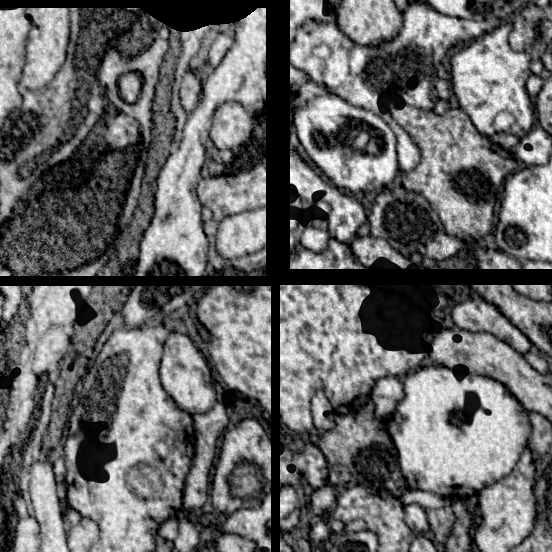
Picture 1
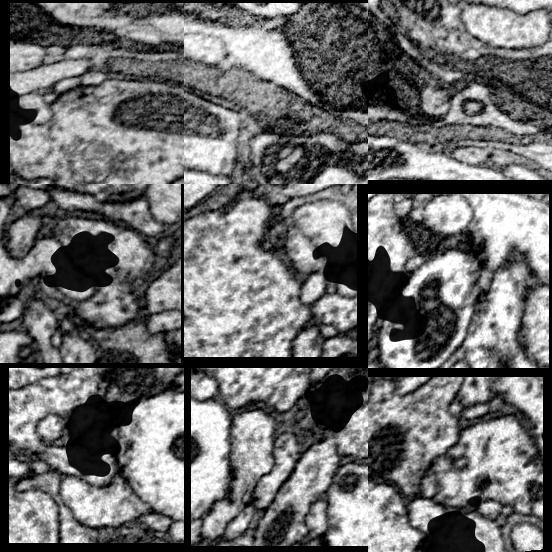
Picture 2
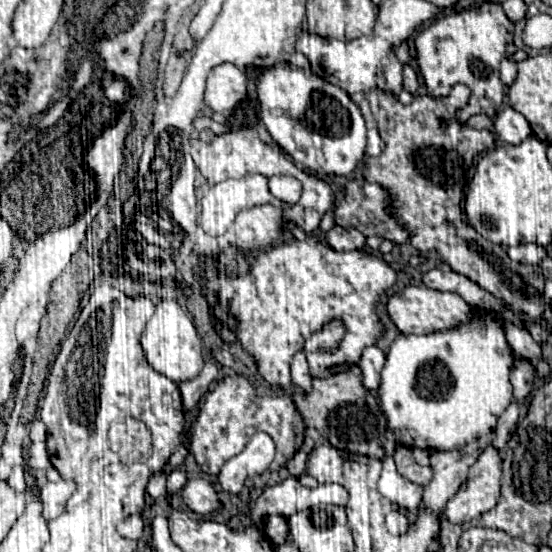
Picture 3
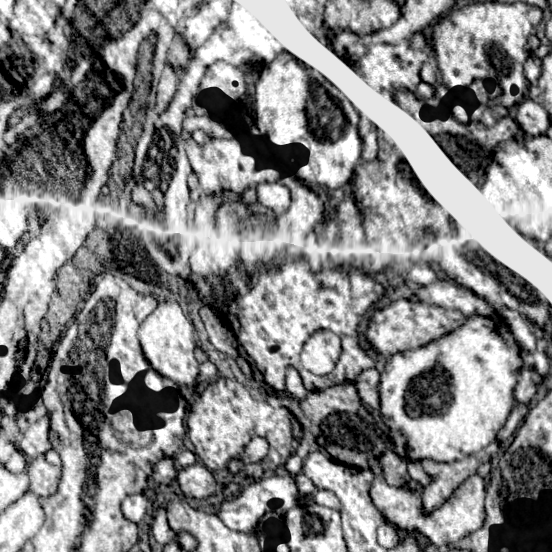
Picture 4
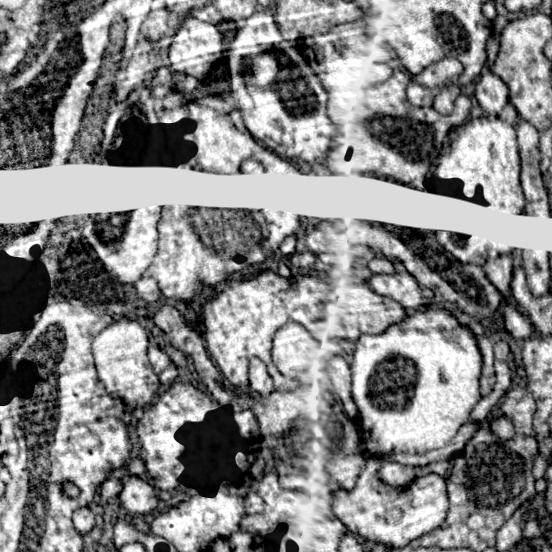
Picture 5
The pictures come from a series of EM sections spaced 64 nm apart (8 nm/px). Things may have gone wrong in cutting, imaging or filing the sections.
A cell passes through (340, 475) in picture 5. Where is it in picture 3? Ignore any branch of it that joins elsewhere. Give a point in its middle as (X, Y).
(404, 458)

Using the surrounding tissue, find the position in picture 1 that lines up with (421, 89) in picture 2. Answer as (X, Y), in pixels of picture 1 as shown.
(106, 143)

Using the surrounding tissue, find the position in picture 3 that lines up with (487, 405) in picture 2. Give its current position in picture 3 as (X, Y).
(408, 63)

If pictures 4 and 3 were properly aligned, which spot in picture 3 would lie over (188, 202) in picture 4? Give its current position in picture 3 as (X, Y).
(194, 204)

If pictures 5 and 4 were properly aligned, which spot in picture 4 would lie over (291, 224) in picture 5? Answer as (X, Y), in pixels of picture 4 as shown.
(313, 219)

